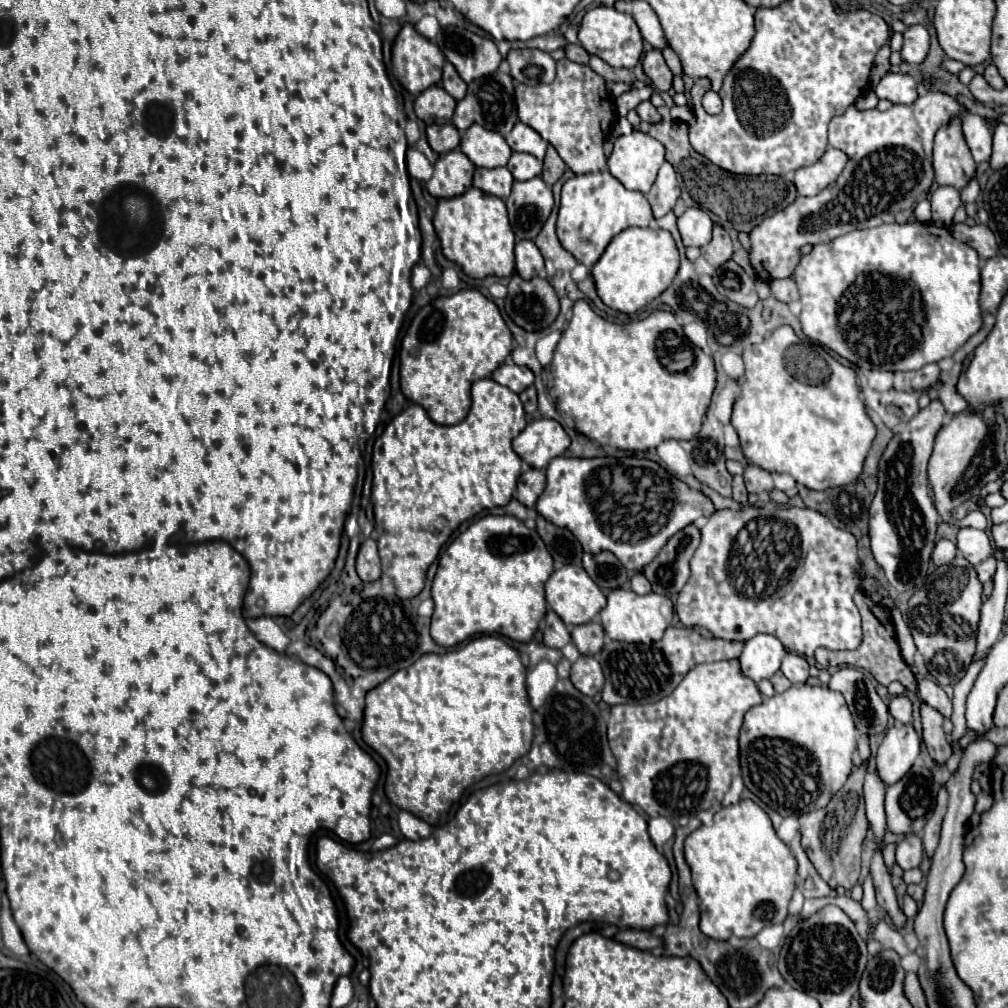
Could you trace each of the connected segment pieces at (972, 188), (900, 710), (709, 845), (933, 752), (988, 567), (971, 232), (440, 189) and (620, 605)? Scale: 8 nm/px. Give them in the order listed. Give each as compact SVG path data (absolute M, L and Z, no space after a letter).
M974 176L974 178L964 186L964 190L962 190L962 200L964 200L964 202L974 202L976 196L978 196L978 180L976 180L976 176Z
M904 694L894 696L888 708L890 708L890 714L896 718L896 722L902 722L902 724L912 722L912 704L910 704L908 696L904 696Z
M740 800L730 806L722 806L714 814L712 826L696 828L684 842L684 856L692 870L692 882L700 898L700 930L714 940L728 940L734 932L738 938L754 938L764 926L784 922L788 916L788 904L794 894L794 878L798 862L792 850L776 836L776 830L768 814L752 800Z
M922 704L922 738L932 760L936 764L946 764L952 756L952 746L942 730L942 714L926 704Z
M992 556L992 558L984 560L982 564L978 564L978 566L976 566L976 572L978 572L978 578L980 578L980 582L992 580L992 574L996 572L996 558Z
M956 224L950 228L952 236L968 246L972 246L982 260L988 260L992 256L998 254L998 246L996 246L996 238L992 234L992 230L988 230L986 224L974 224L974 226L966 226L966 224Z
M460 150L446 152L436 160L434 176L426 182L426 188L434 198L460 196L472 186L474 170L476 166Z
M612 590L608 594L608 604L606 608L600 612L600 620L602 620L602 626L606 630L606 634L612 638L612 640L618 640L618 642L642 642L642 644L648 644L648 642L656 642L662 638L664 630L670 626L672 622L672 602L666 598L666 596L660 596L660 594L646 594L646 596L638 596L636 592L632 590Z

